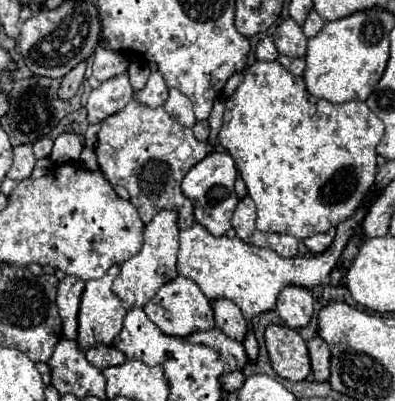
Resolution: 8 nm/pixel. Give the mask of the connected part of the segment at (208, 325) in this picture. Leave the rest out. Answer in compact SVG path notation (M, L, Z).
M176 277L174 281L162 285L158 293L144 305L144 313L162 333L168 333L172 337L188 337L196 331L208 331L216 327L210 299L192 279L186 277Z

